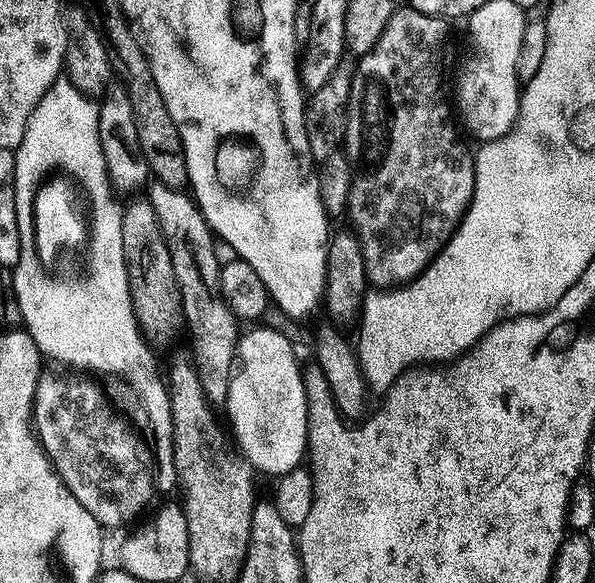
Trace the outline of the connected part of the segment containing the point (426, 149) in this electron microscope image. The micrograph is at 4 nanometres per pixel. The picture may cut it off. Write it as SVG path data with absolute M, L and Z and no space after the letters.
M407 6L397 7L393 11L390 22L386 22L386 30L382 30L382 38L378 38L376 45L366 55L356 60L356 73L350 86L348 121L342 145L348 160L352 163L352 185L350 186L346 216L347 219L352 219L351 227L360 237L366 274L369 281L376 286L400 286L411 280L413 276L423 272L424 267L440 251L444 241L448 239L459 223L472 198L476 161L470 148L468 152L467 146L460 141L460 136L456 133L457 121L454 119L453 109L450 107L449 101L448 104L444 101L444 92L440 89L440 43L444 40L444 24L445 21L439 16L427 16L424 12Z

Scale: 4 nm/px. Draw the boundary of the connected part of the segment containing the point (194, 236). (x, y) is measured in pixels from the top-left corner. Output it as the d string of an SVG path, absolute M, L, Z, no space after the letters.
M161 182L149 183L146 191L150 206L154 206L154 214L158 214L162 238L166 238L166 250L170 250L174 278L180 287L183 319L186 324L188 320L192 327L192 356L202 388L213 405L223 405L228 399L228 381L238 360L238 341L242 328L220 293L222 260L216 257L216 248L212 245L214 233L200 213L195 199L187 191L171 188Z

